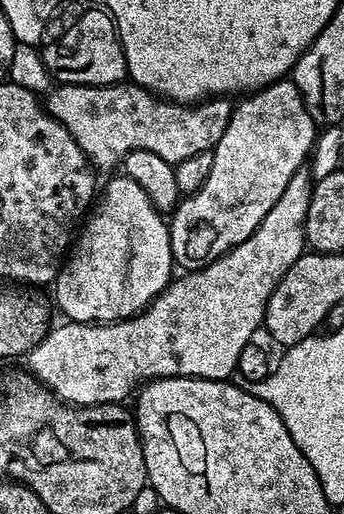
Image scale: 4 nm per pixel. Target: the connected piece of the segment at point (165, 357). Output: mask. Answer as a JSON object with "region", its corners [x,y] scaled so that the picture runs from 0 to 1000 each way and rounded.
{"region":[[[898,329],[866,331],[860,342],[837,350],[826,381],[791,397],[791,412],[756,428],[744,451],[733,451],[709,475],[686,475],[686,482],[660,486],[651,498],[616,506],[616,514],[593,521],[532,531],[532,541],[509,539],[404,611],[346,626],[192,623],[183,634],[160,632],[137,642],[116,669],[73,691],[84,726],[206,790],[355,786],[369,780],[378,757],[384,767],[404,747],[451,735],[613,735],[631,743],[666,737],[689,722],[698,685],[730,671],[735,658],[727,656],[765,640],[773,593],[802,553],[814,553],[826,529],[837,529],[892,484],[890,430],[913,358]]]}

